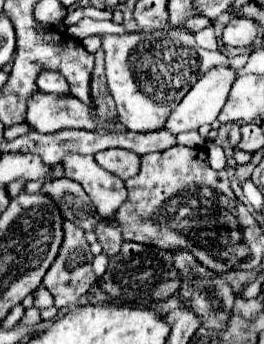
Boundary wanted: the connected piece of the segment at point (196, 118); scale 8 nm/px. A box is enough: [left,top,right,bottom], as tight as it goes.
[166,64,236,134]

